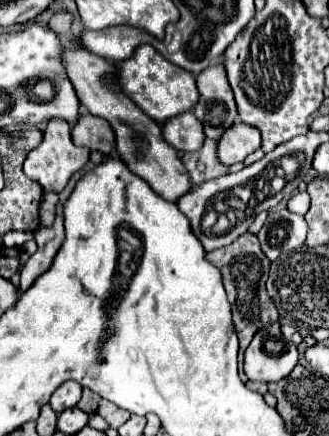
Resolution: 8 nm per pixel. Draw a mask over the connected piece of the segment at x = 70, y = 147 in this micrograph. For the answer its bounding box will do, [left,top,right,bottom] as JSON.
[23,119,89,193]

